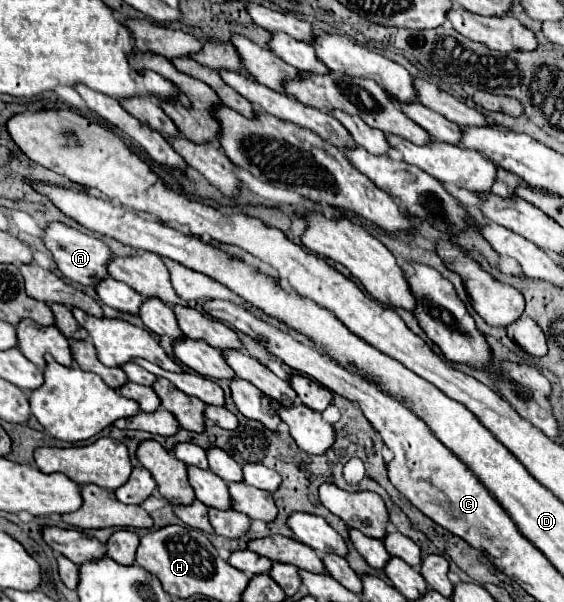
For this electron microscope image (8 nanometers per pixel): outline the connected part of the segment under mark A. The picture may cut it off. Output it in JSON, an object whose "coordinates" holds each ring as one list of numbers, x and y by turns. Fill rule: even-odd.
{"coordinates":[[53,221,53,223,49,223,49,225,43,229,41,241,43,241,43,245,51,251,51,255,53,255,53,259,55,259,59,271,61,271,67,279,77,281,77,283,83,283,83,285,91,285,91,283,95,283,95,279,107,277,105,263,107,263,107,259,111,259,113,255,111,255,109,247,107,247,101,239,97,239,95,235,91,235,91,233,81,233,81,231,73,229,73,227,67,227,67,225,59,223,59,221]]}

